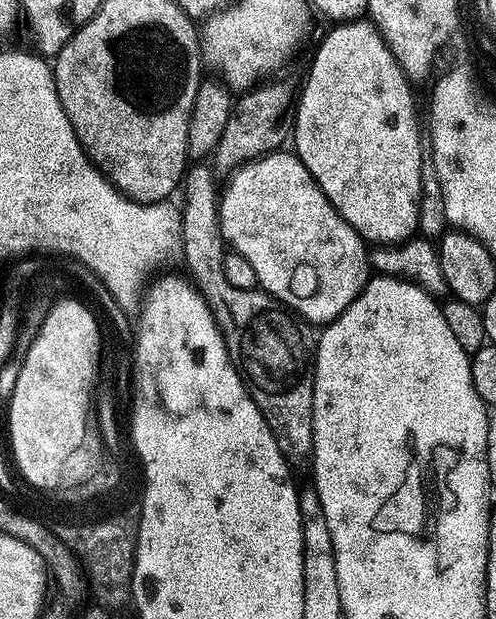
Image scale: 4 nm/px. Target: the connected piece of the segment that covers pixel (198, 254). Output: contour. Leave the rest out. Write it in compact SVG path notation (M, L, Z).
M193 165L186 169L183 179L185 203L180 203L179 206L179 254L185 257L185 262L189 265L188 275L207 300L217 327L221 329L229 358L241 374L241 380L255 404L263 412L279 444L279 452L283 452L290 467L308 467L313 452L313 385L317 334L310 323L282 306L270 294L235 288L227 280L227 275L223 273L227 247L217 216L218 175L212 165Z

